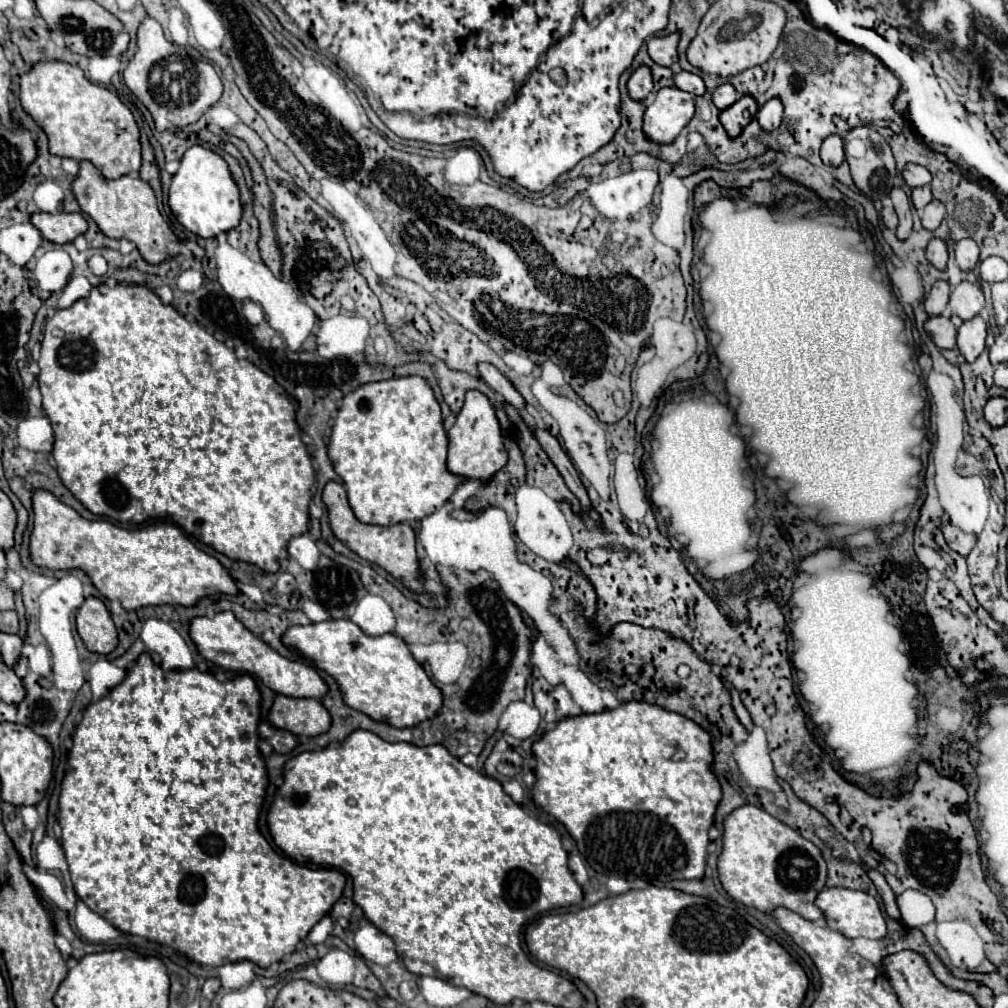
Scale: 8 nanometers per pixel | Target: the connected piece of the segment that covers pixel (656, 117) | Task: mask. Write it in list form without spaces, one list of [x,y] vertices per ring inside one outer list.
[[[662,87],[644,113],[644,133],[658,143],[670,143],[694,115],[694,95],[678,87]]]

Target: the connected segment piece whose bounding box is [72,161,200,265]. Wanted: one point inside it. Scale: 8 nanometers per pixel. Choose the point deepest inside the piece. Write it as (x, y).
(127, 207)

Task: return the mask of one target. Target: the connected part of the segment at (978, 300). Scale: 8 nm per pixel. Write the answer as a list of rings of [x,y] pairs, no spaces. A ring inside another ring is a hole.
[[[962,281],[956,285],[950,293],[950,309],[954,315],[958,315],[962,321],[972,319],[974,315],[980,313],[984,307],[984,295],[982,289],[970,281]]]

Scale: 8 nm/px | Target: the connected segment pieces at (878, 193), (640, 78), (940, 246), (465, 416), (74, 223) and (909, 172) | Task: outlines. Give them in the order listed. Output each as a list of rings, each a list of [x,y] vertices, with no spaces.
[[[854,127],[848,131],[848,135],[844,137],[844,153],[846,153],[846,161],[850,165],[850,173],[852,179],[856,183],[856,187],[870,199],[882,199],[890,193],[890,189],[894,187],[894,175],[896,175],[896,163],[890,151],[890,145],[884,139],[884,147],[882,147],[882,135],[878,131],[874,131],[872,127]]]
[[[640,65],[628,79],[628,93],[636,101],[642,101],[652,91],[652,71],[646,65]]]
[[[938,237],[930,239],[930,243],[926,247],[926,257],[936,269],[944,269],[946,261],[948,261],[948,243]]]
[[[472,389],[466,393],[464,405],[456,415],[454,425],[448,431],[448,471],[454,475],[462,475],[468,479],[478,479],[478,481],[488,481],[502,465],[506,465],[506,449],[502,443],[502,433],[500,433],[500,423],[494,411],[494,405],[490,399]]]
[[[34,213],[30,221],[40,229],[44,239],[52,243],[72,243],[78,235],[88,231],[88,223],[82,213]]]
[[[908,163],[906,169],[902,171],[902,177],[910,187],[922,187],[932,181],[932,173],[926,167],[916,165],[916,163]]]

